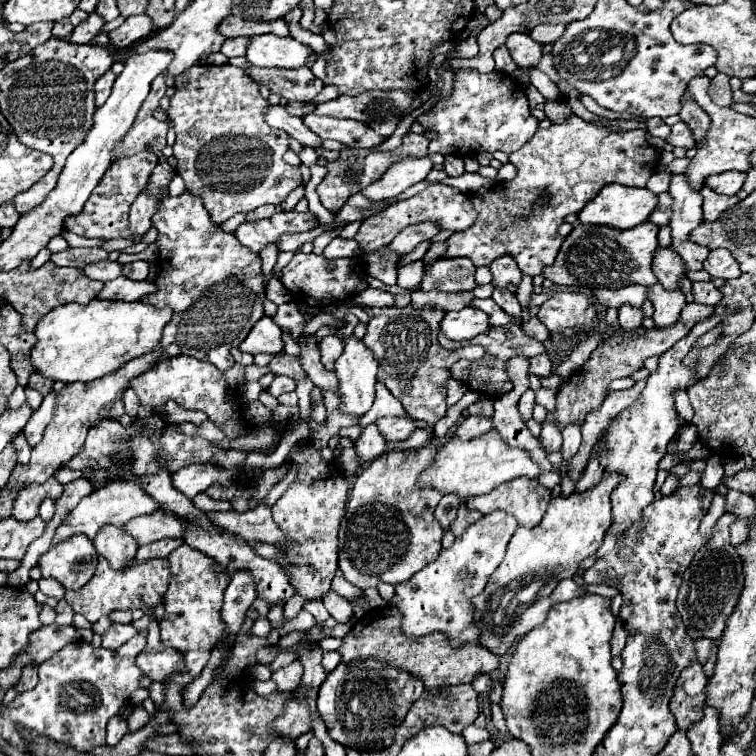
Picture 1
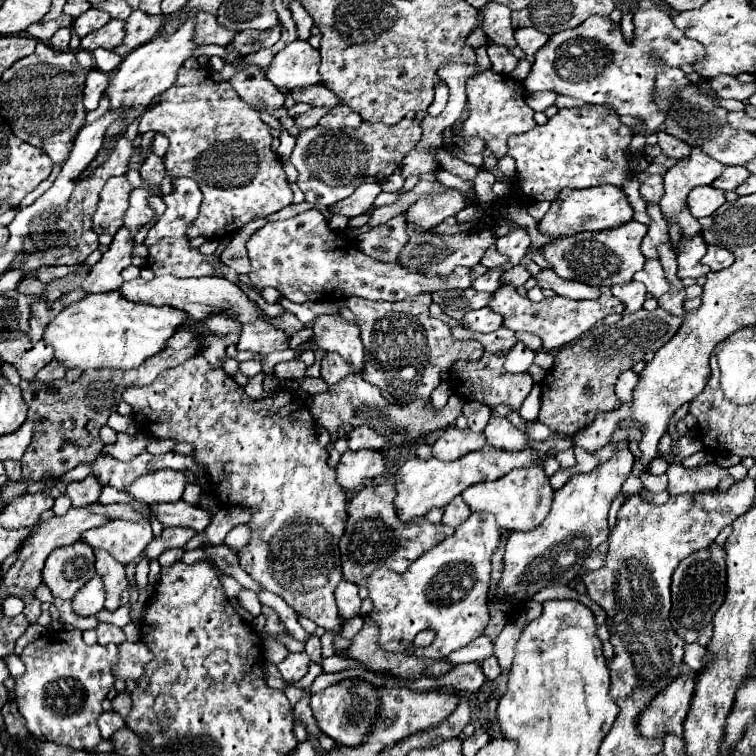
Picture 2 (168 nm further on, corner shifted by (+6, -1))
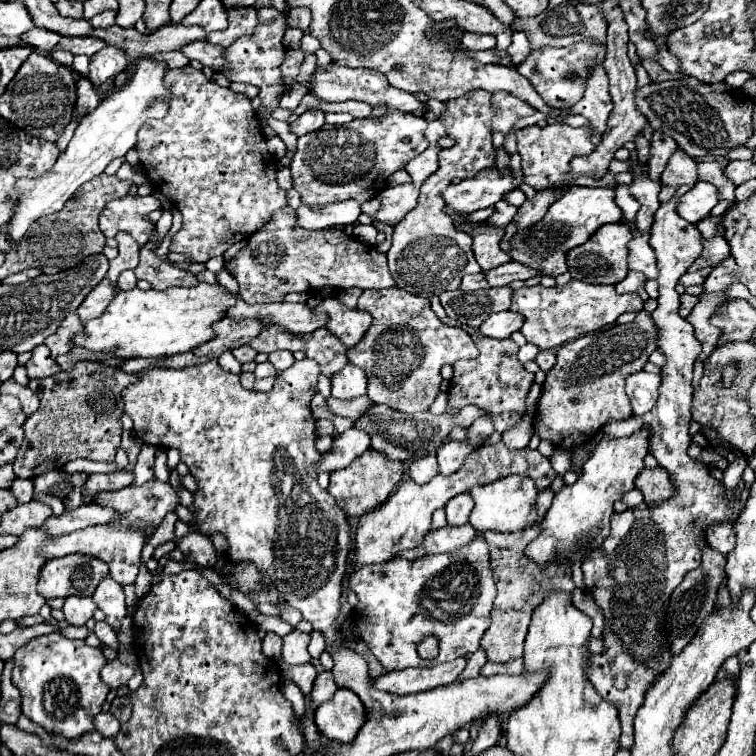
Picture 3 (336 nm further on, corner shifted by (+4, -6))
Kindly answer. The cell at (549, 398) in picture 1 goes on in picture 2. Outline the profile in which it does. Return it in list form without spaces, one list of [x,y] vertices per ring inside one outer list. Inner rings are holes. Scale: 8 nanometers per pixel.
[[[534,385],[534,389],[526,397],[526,401],[518,409],[518,413],[520,413],[520,417],[524,421],[536,421],[538,419],[538,411],[540,411],[540,387]]]

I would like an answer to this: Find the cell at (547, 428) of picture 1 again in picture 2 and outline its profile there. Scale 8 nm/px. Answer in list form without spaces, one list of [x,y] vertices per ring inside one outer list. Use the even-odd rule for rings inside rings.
[[[544,453],[536,463],[532,463],[526,469],[514,469],[508,475],[496,479],[496,481],[484,481],[468,487],[464,491],[464,501],[472,511],[490,511],[496,515],[498,527],[508,529],[508,531],[532,531],[544,521],[544,517],[550,511],[552,503],[552,487],[550,481],[544,473],[544,461],[552,457],[550,453]]]

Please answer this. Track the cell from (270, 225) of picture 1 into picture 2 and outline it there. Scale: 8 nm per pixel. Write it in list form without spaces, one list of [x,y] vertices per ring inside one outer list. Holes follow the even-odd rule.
[[[306,211],[284,221],[267,222],[258,229],[246,243],[252,271],[250,281],[258,287],[274,287],[286,299],[294,303],[306,301],[326,301],[336,303],[348,297],[362,297],[370,301],[402,301],[422,293],[468,289],[474,279],[488,271],[484,265],[476,267],[456,267],[452,275],[440,279],[428,277],[420,271],[408,271],[396,263],[380,263],[364,255],[352,239],[344,239],[340,233],[328,231],[326,217],[318,211]]]

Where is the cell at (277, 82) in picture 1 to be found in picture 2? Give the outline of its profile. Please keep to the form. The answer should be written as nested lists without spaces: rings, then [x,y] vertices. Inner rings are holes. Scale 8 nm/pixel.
[[[316,83],[312,87],[302,87],[300,91],[292,91],[292,97],[294,101],[304,101],[314,107],[336,107],[340,103],[336,95],[332,95],[332,91],[328,91],[322,83]]]

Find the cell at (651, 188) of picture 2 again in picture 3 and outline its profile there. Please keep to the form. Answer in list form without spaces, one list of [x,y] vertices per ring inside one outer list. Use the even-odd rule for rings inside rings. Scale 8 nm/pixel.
[[[652,132],[650,138],[650,178],[658,180],[666,168],[668,158],[678,150],[678,144],[670,140],[670,136],[662,136],[662,132]]]

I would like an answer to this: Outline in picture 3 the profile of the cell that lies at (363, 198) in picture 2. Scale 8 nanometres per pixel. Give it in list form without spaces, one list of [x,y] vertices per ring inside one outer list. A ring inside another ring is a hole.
[[[346,200],[338,204],[326,204],[322,208],[310,208],[300,204],[296,210],[296,220],[306,230],[324,230],[338,224],[354,224],[360,216],[360,204],[356,200]]]

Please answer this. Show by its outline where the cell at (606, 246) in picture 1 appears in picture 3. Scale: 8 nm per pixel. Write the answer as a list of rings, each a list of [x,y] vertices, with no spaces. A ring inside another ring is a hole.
[[[606,224],[600,226],[586,244],[576,246],[574,250],[568,252],[568,268],[572,278],[588,282],[588,284],[618,284],[620,280],[626,278],[628,274],[628,244],[630,240],[630,230],[624,224]]]

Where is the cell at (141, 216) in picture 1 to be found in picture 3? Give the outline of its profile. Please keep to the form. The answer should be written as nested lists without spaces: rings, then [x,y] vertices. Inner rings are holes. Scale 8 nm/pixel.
[[[104,278],[102,284],[98,284],[98,288],[94,288],[94,290],[86,296],[86,300],[78,306],[76,314],[78,314],[80,322],[86,324],[86,320],[90,320],[90,318],[98,318],[98,316],[106,310],[106,306],[110,304],[110,300],[114,298],[116,292],[120,292],[120,288],[118,288],[118,286],[112,286],[112,284]]]

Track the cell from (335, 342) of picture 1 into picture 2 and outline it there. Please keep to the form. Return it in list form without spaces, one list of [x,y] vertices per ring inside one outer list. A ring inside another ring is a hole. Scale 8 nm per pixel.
[[[326,353],[322,359],[322,369],[320,375],[328,385],[338,383],[340,379],[344,379],[346,375],[350,375],[354,369],[338,355],[338,353]]]

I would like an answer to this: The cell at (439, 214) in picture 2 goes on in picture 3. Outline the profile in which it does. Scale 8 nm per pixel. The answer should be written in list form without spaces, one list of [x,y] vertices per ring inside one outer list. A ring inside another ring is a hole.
[[[510,166],[504,170],[490,168],[486,172],[476,174],[474,178],[462,180],[460,184],[450,184],[442,192],[442,198],[454,210],[470,214],[480,208],[494,206],[514,188],[520,188],[520,184],[514,182],[514,174]]]

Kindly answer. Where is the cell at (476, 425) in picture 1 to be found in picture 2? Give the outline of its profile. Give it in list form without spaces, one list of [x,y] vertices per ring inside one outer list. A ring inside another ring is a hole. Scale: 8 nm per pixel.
[[[448,427],[444,435],[432,445],[432,455],[444,461],[454,461],[470,451],[476,451],[486,445],[484,433],[474,433],[470,427],[458,429],[458,427]]]

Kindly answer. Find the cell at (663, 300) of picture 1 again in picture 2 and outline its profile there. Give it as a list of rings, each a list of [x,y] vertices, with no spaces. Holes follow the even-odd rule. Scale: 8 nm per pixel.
[[[654,259],[646,261],[644,269],[634,275],[634,281],[644,283],[646,289],[648,289],[648,293],[652,297],[656,297],[656,299],[660,299],[660,295],[664,295],[670,289],[668,281],[664,279],[664,271],[660,267],[660,261],[654,261]]]

